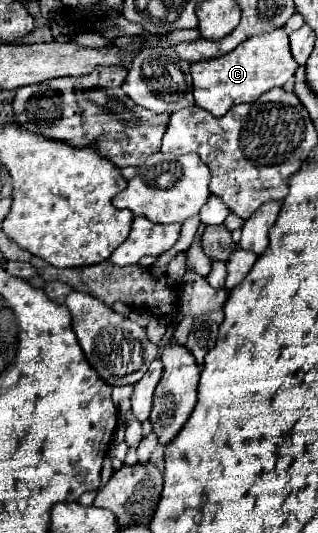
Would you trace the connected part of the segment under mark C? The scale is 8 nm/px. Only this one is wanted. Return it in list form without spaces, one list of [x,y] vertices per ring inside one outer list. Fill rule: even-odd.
[[[285,29],[249,37],[245,43],[237,45],[237,49],[233,49],[231,53],[227,53],[223,57],[201,61],[201,63],[191,63],[195,105],[205,111],[211,111],[211,115],[221,117],[233,105],[251,103],[259,95],[267,93],[269,89],[283,87],[293,77],[297,67],[299,65],[291,55]]]

